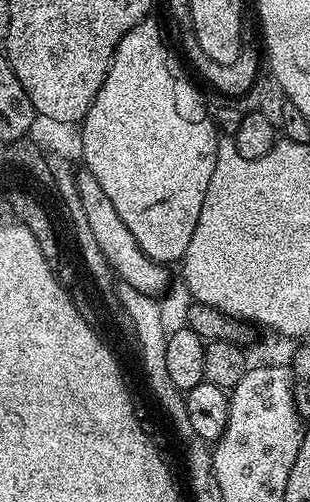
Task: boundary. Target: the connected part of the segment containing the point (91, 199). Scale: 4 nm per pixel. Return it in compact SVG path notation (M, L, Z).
M82 170L74 177L76 190L80 194L80 200L84 206L84 214L88 217L88 227L92 229L92 234L96 238L96 246L104 254L104 258L110 263L111 269L117 274L121 283L135 287L146 295L158 298L161 292L170 284L170 276L167 265L157 264L152 258L148 258L140 250L136 238L128 230L128 226L116 214L116 206L112 206L108 194L104 194L104 189L100 182L91 172Z

